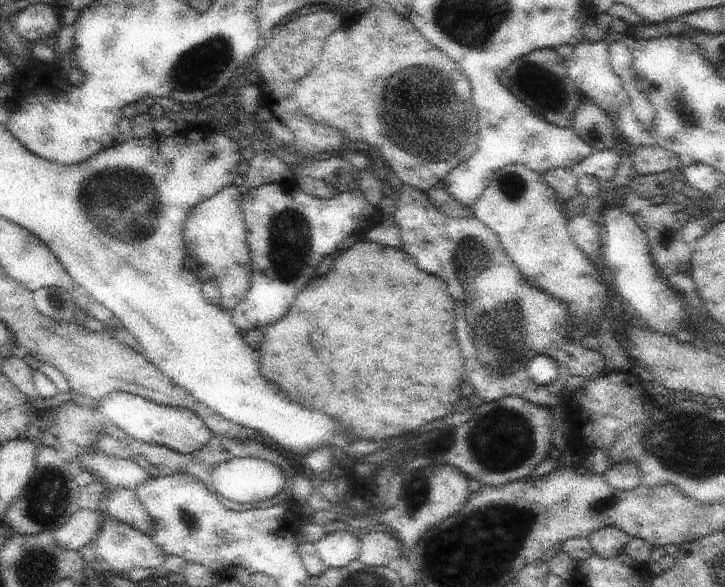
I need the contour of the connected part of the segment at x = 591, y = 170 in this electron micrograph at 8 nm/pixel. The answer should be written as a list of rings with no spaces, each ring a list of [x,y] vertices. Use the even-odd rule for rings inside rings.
[[[615,150],[595,151],[592,156],[577,162],[571,169],[580,178],[584,175],[595,176],[602,182],[612,180],[616,176],[620,156]]]

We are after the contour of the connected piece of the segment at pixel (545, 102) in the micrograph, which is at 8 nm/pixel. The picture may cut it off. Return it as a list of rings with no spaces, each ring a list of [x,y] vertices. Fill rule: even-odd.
[[[555,49],[535,50],[517,58],[507,68],[512,78],[512,94],[515,94],[530,109],[542,115],[549,123],[559,127],[572,127],[576,109],[583,98],[576,83],[568,76],[566,59]]]

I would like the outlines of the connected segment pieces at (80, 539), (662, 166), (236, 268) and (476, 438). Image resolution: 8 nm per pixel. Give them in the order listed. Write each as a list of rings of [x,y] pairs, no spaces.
[[[80,509],[64,526],[55,530],[58,546],[80,553],[89,542],[99,537],[103,525],[103,514],[98,509]]]
[[[661,146],[635,149],[630,157],[638,175],[660,174],[668,169],[682,168],[678,157]]]
[[[232,184],[223,188],[213,197],[199,202],[190,211],[183,232],[188,254],[196,256],[200,262],[200,266],[195,270],[195,275],[202,282],[216,281],[221,292],[219,305],[228,312],[232,312],[246,298],[248,290],[250,290],[248,280],[252,282],[252,257],[248,244],[248,231],[243,215],[242,199],[243,193],[239,187]]]
[[[510,395],[497,401],[481,402],[468,415],[467,422],[454,429],[452,446],[446,454],[438,456],[438,462],[457,466],[467,477],[475,478],[484,486],[499,487],[512,481],[530,479],[532,472],[544,459],[555,454],[551,443],[553,427],[552,412],[549,408],[532,404],[521,396]]]

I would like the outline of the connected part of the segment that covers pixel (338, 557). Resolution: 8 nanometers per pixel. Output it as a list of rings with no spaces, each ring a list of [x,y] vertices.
[[[347,530],[326,532],[326,536],[315,543],[322,560],[330,567],[345,567],[359,558],[361,537]]]

